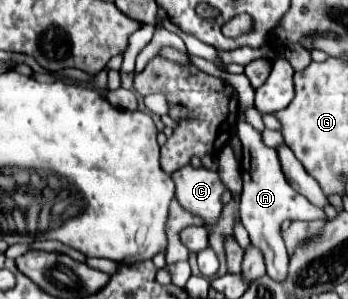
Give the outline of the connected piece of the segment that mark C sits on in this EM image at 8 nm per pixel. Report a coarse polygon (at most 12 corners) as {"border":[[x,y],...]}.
{"border":[[186,164],[176,200],[212,228],[226,192],[218,172]]}

